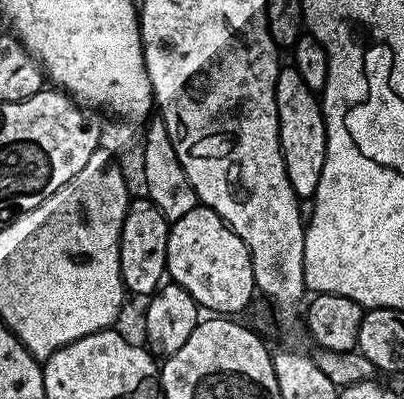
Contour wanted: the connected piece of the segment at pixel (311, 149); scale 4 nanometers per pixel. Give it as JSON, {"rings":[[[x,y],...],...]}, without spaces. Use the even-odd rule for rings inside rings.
{"rings":[[[284,66],[281,67],[276,83],[276,105],[282,158],[286,162],[286,178],[290,178],[290,186],[294,186],[296,196],[315,197],[318,178],[322,178],[322,166],[326,162],[326,126],[321,101],[317,93],[306,86],[306,82],[302,82],[302,74],[298,74],[296,68]]]}

